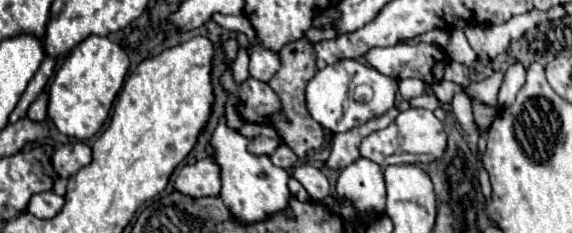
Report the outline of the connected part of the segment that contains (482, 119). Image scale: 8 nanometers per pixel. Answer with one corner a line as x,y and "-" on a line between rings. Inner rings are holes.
475,102
475,106
473,106
473,110
475,110
475,122
477,122
477,126
481,128
481,132
485,134
485,132
489,130
489,126
493,124
495,116
497,116
497,110
495,110
493,106
481,106
481,104
477,104
477,102

